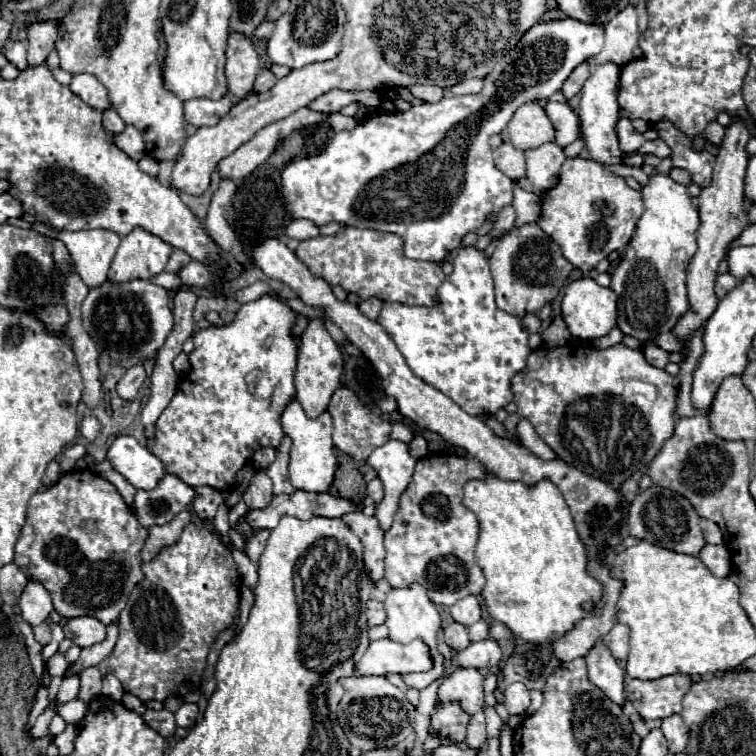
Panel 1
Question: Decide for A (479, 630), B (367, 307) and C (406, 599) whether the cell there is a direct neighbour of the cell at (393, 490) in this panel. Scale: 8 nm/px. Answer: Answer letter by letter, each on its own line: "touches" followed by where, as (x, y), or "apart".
A: apart
B: apart
C: apart

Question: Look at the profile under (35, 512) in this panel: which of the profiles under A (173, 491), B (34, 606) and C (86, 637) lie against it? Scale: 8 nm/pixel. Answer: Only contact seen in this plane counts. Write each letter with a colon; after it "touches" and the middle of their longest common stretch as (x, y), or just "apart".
A: touches (137, 519)
B: touches (45, 589)
C: touches (91, 617)

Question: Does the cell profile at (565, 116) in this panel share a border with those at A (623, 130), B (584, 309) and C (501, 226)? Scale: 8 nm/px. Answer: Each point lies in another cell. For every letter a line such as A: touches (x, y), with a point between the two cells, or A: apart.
A: apart
B: apart
C: apart

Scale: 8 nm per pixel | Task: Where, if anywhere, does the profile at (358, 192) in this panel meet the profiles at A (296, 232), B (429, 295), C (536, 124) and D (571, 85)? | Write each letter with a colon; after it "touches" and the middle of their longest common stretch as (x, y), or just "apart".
A: touches (307, 219)
B: touches (397, 235)
C: touches (517, 109)
D: touches (571, 72)

